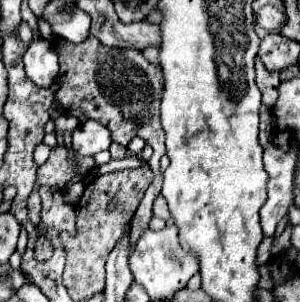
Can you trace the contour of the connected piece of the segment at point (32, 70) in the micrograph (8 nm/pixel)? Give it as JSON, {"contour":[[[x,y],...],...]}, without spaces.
{"contour":[[[33,36],[23,56],[23,64],[25,64],[25,72],[29,80],[33,80],[41,88],[49,88],[57,80],[59,54],[55,46],[41,36]]]}

